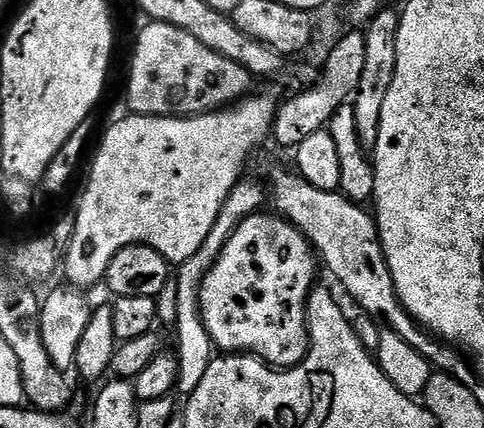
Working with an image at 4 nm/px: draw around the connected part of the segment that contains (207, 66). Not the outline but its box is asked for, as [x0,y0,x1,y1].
[126,22,254,117]

